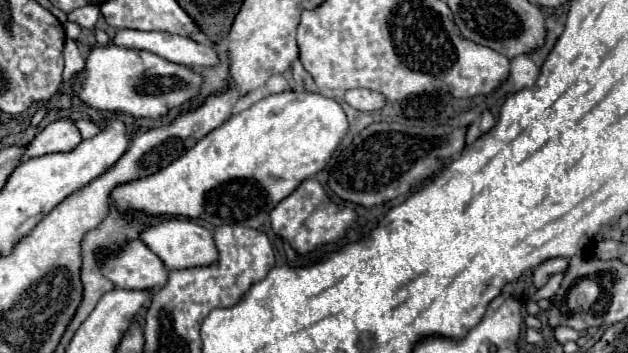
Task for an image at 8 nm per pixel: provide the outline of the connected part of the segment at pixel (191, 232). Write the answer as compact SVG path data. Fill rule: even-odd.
M164 219L156 225L146 227L140 231L140 239L146 243L146 247L160 257L160 261L166 265L166 269L188 269L192 265L212 265L216 261L216 245L212 245L212 233L190 221L190 219Z

